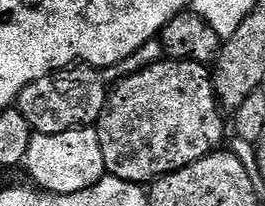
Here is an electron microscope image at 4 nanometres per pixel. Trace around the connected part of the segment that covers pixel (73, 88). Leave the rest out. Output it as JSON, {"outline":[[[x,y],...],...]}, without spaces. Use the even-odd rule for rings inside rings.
{"outline":[[[72,66],[64,68],[61,72],[51,72],[45,78],[37,78],[37,82],[29,82],[25,90],[21,90],[17,101],[17,108],[25,116],[25,121],[35,134],[65,134],[65,130],[74,128],[89,128],[98,125],[101,114],[107,105],[108,85],[103,85],[103,80],[98,71],[86,66]]]}

